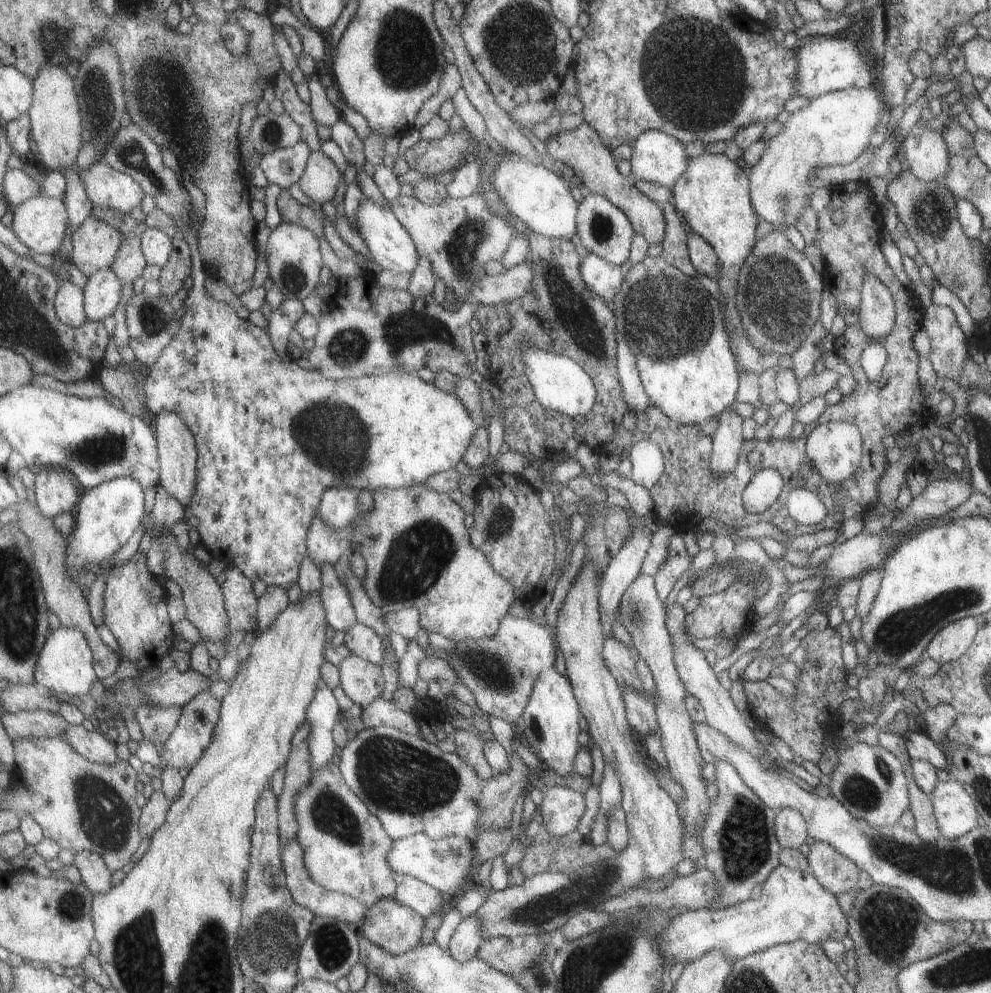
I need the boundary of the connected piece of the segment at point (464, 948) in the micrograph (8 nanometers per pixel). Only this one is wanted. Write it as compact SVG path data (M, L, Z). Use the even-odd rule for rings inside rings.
M471 915L462 918L452 934L448 946L453 958L459 962L469 962L475 957L480 957L482 940L479 930L481 930L481 922L477 920L477 916Z

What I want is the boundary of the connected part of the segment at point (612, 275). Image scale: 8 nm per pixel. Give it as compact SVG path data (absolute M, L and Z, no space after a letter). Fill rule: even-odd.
M587 252L579 261L581 280L606 305L611 304L615 292L625 278L624 273L625 270L620 265L609 264L590 252Z

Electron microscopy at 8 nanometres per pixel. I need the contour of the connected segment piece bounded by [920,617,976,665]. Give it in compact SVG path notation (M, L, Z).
M965 617L950 622L933 635L920 656L941 665L955 660L969 648L975 633L975 617Z

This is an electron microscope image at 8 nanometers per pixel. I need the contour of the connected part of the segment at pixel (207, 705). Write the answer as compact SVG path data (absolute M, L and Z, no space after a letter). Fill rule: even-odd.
M209 691L200 692L188 705L182 708L182 715L173 731L169 736L169 740L163 744L163 748L159 752L159 764L153 766L146 763L143 770L149 777L159 777L161 779L162 772L167 766L193 766L203 756L205 750L211 744L215 736L216 726L220 721L220 710L222 709L222 699L213 696Z

